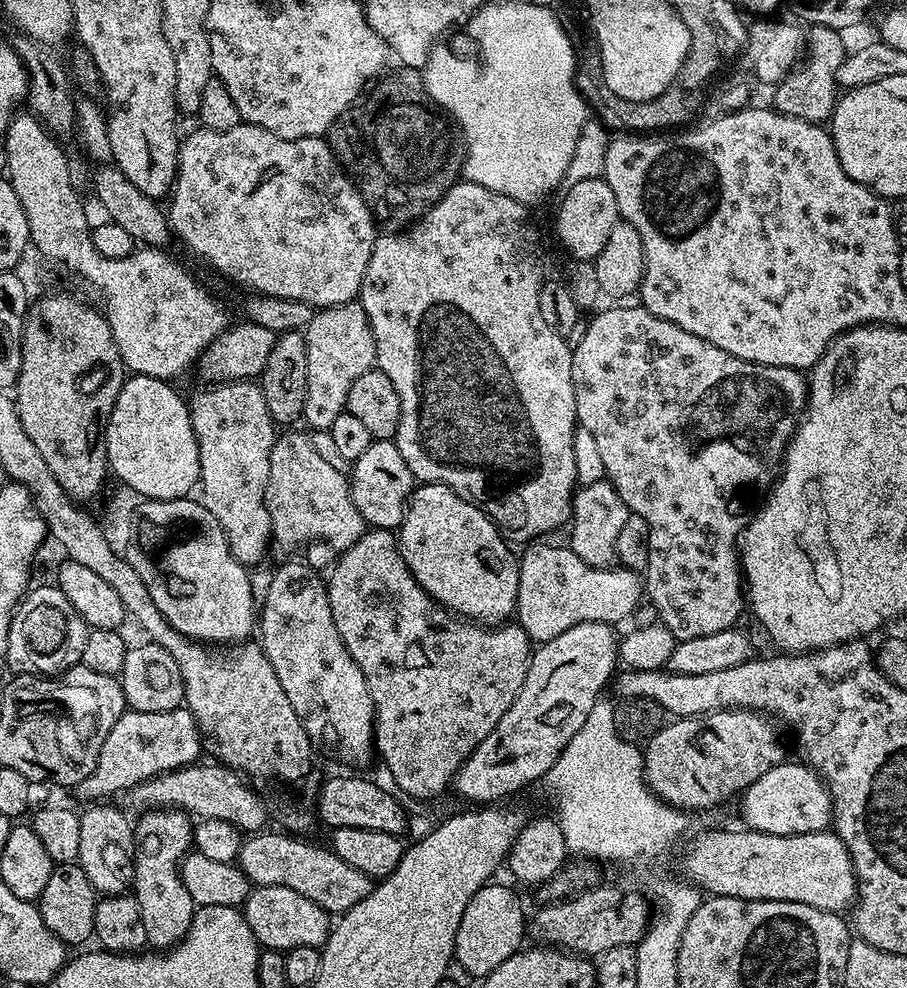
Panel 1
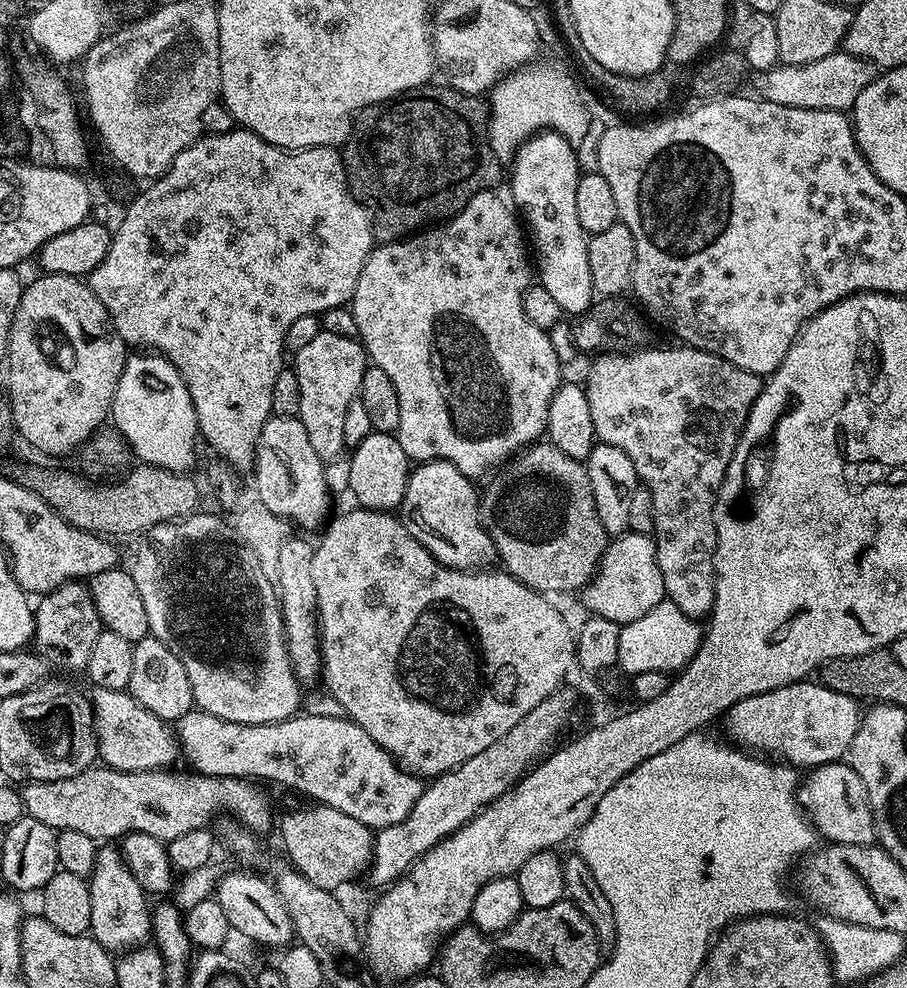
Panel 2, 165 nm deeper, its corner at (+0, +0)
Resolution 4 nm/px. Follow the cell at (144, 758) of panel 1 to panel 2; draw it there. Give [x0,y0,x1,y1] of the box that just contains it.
[174,710,425,830]

